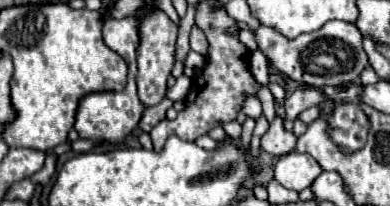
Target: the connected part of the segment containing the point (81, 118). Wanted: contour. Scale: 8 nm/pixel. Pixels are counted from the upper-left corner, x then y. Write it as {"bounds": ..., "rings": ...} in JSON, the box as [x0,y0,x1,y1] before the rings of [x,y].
{"bounds":[75,60,145,144],"rings":[[[129,60],[129,76],[127,76],[127,84],[121,92],[91,92],[79,100],[77,114],[75,114],[75,130],[79,132],[81,138],[101,140],[101,142],[109,142],[109,144],[125,142],[125,138],[139,124],[141,114],[145,110],[137,96],[135,78],[137,78],[137,64],[133,60]]]}

